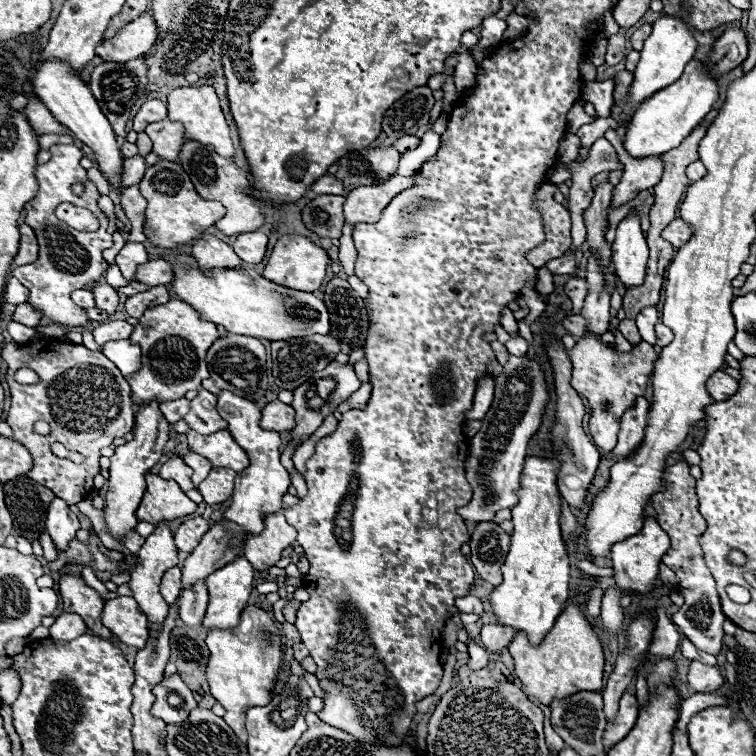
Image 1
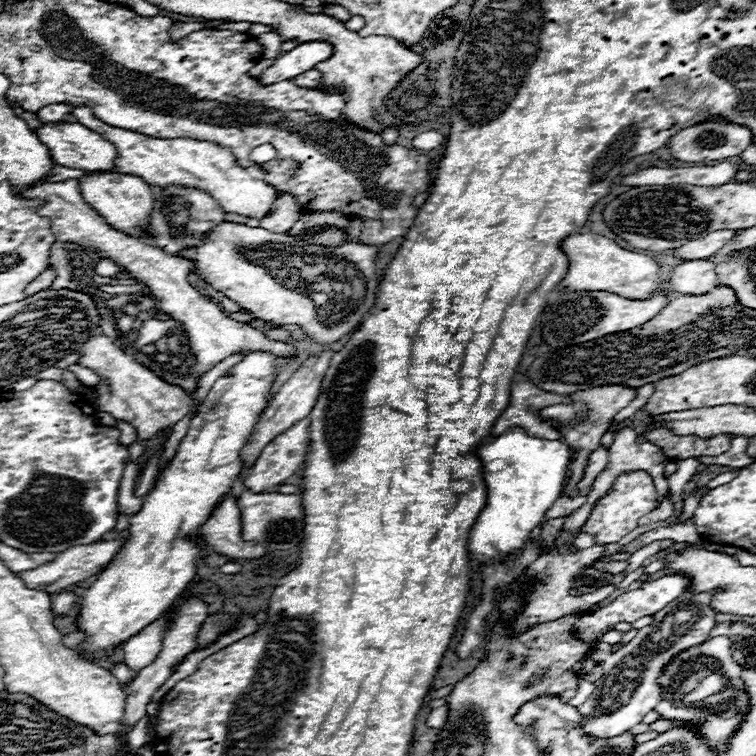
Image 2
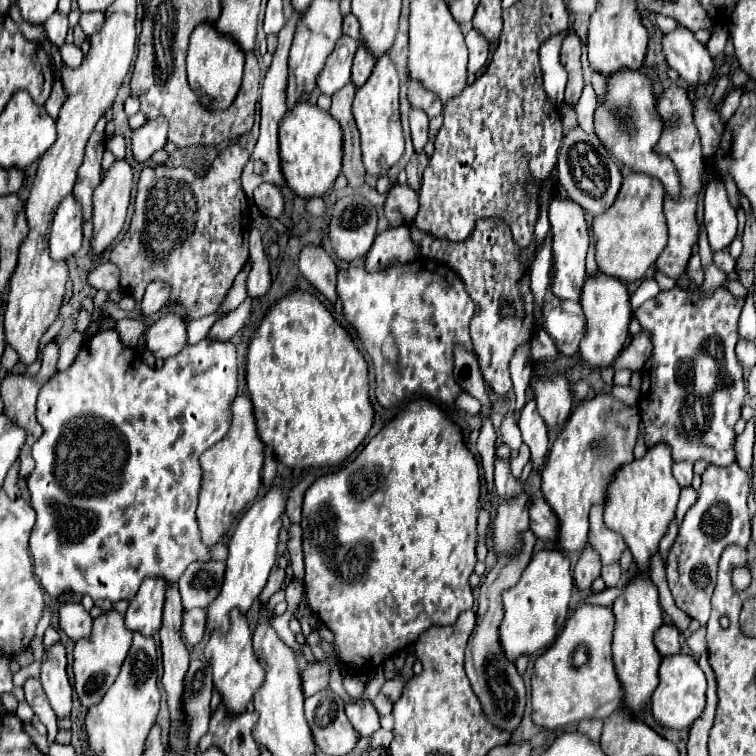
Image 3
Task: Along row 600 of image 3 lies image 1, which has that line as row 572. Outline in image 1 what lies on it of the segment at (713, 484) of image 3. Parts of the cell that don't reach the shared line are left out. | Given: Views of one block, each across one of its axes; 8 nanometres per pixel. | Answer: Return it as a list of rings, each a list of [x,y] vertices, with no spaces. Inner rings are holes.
[[[678,462],[674,466],[668,466],[664,470],[664,492],[658,492],[652,496],[652,506],[656,510],[656,520],[662,526],[662,530],[670,536],[672,546],[670,550],[662,556],[662,562],[670,566],[676,576],[680,578],[680,594],[686,598],[684,606],[672,616],[672,622],[680,628],[680,632],[700,650],[718,656],[722,650],[722,622],[726,616],[722,614],[720,608],[720,598],[716,592],[714,578],[710,570],[704,564],[704,554],[698,544],[698,536],[706,530],[706,520],[698,512],[698,498],[696,498],[696,478],[690,476],[688,464]]]

